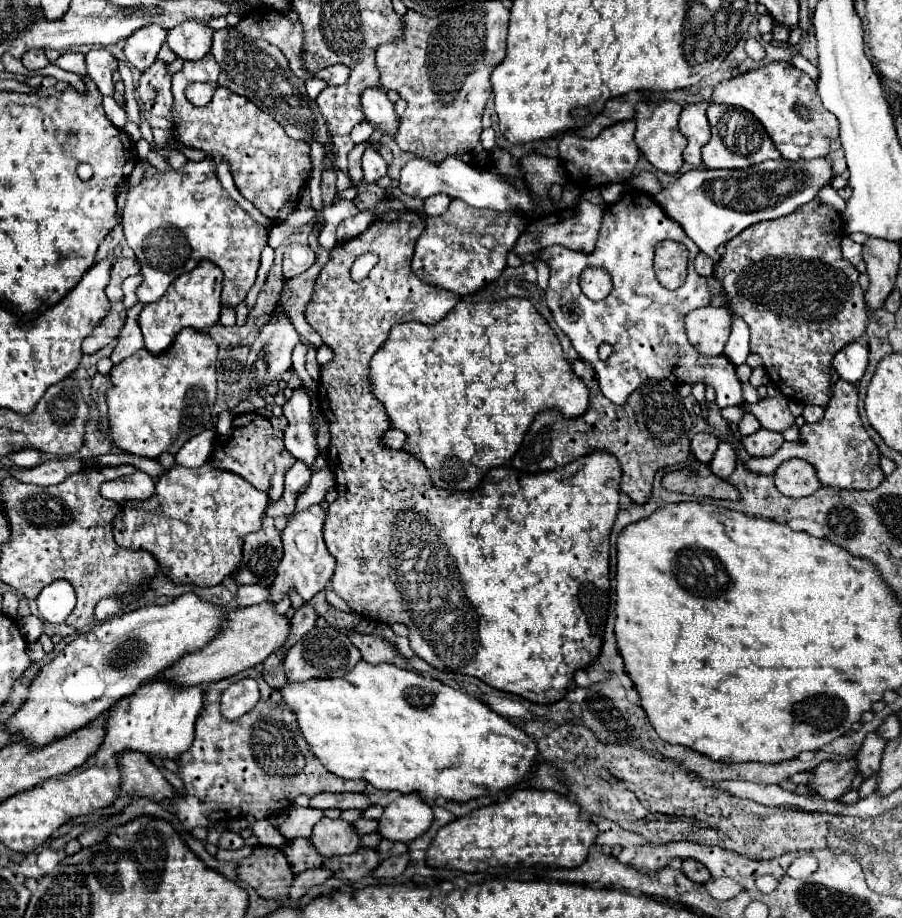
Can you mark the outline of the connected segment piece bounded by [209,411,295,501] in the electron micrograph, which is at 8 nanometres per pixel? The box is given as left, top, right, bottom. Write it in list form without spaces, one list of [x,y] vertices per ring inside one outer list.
[[[251,411],[251,413],[237,415],[233,419],[233,429],[231,429],[229,437],[223,437],[219,433],[215,435],[209,463],[215,469],[231,471],[231,473],[243,477],[253,487],[265,491],[269,495],[269,501],[277,501],[283,495],[283,477],[285,477],[287,469],[295,463],[295,459],[293,459],[293,455],[289,455],[289,451],[285,451],[283,431],[275,429],[269,423],[269,419]]]

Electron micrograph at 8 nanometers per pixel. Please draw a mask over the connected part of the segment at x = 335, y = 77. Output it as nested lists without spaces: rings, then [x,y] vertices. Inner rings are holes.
[[[331,65],[331,67],[325,67],[323,71],[315,73],[319,79],[325,79],[329,85],[341,85],[345,83],[345,79],[349,77],[349,67],[345,65]]]

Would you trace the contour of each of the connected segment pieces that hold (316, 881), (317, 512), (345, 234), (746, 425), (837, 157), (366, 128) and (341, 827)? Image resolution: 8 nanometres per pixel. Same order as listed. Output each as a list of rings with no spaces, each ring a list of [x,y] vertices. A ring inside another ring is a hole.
[[[317,867],[317,869],[309,869],[305,873],[301,873],[299,877],[293,879],[293,885],[289,887],[289,899],[301,899],[311,887],[321,885],[329,879],[329,871],[325,871],[325,867]]]
[[[321,505],[309,507],[305,511],[299,511],[285,527],[283,531],[283,543],[285,553],[281,559],[281,565],[277,569],[277,577],[271,585],[269,599],[271,603],[279,603],[285,595],[289,595],[291,589],[295,589],[301,599],[313,599],[319,591],[327,587],[331,581],[331,575],[335,571],[335,559],[329,555],[325,543],[323,543],[323,523],[325,523],[325,511]]]
[[[359,213],[355,217],[341,221],[337,227],[337,241],[345,241],[345,239],[351,239],[351,237],[363,233],[371,225],[371,221],[373,221],[371,213]]]
[[[745,413],[743,415],[743,419],[739,421],[739,433],[743,435],[743,437],[747,437],[747,435],[751,435],[753,431],[757,431],[761,425],[757,423],[757,419],[753,419],[753,415],[749,415],[749,413]]]
[[[838,149],[837,151],[830,153],[826,157],[827,159],[829,159],[829,161],[831,161],[833,173],[835,176],[841,175],[847,170],[845,154],[843,154],[842,149]]]
[[[363,121],[357,127],[353,127],[351,139],[353,139],[353,143],[365,143],[371,133],[373,133],[373,125],[369,121]]]
[[[323,817],[311,833],[311,843],[323,857],[349,855],[359,849],[359,833],[355,827],[341,819]]]

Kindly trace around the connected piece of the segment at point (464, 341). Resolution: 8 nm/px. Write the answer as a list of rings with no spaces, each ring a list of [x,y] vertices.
[[[517,297],[507,299],[507,301],[491,301],[491,303],[459,301],[435,325],[423,325],[423,323],[417,323],[417,321],[395,325],[391,335],[389,335],[389,341],[373,355],[369,369],[371,369],[369,379],[371,379],[373,395],[383,403],[391,427],[399,429],[407,435],[403,451],[407,451],[409,455],[413,455],[417,461],[421,461],[427,467],[431,483],[435,487],[447,489],[447,491],[471,491],[471,489],[477,487],[477,483],[481,483],[481,479],[489,473],[489,469],[507,465],[509,459],[515,455],[517,447],[521,445],[521,441],[523,441],[523,437],[525,437],[525,433],[527,433],[527,429],[533,423],[533,417],[537,413],[555,409],[555,411],[561,411],[561,415],[565,419],[573,419],[573,417],[581,417],[587,411],[587,401],[589,401],[589,389],[585,387],[585,383],[581,383],[581,379],[577,379],[571,365],[563,357],[563,349],[561,349],[555,333],[547,325],[547,321],[537,313],[537,309],[533,307],[531,301],[517,299]]]

